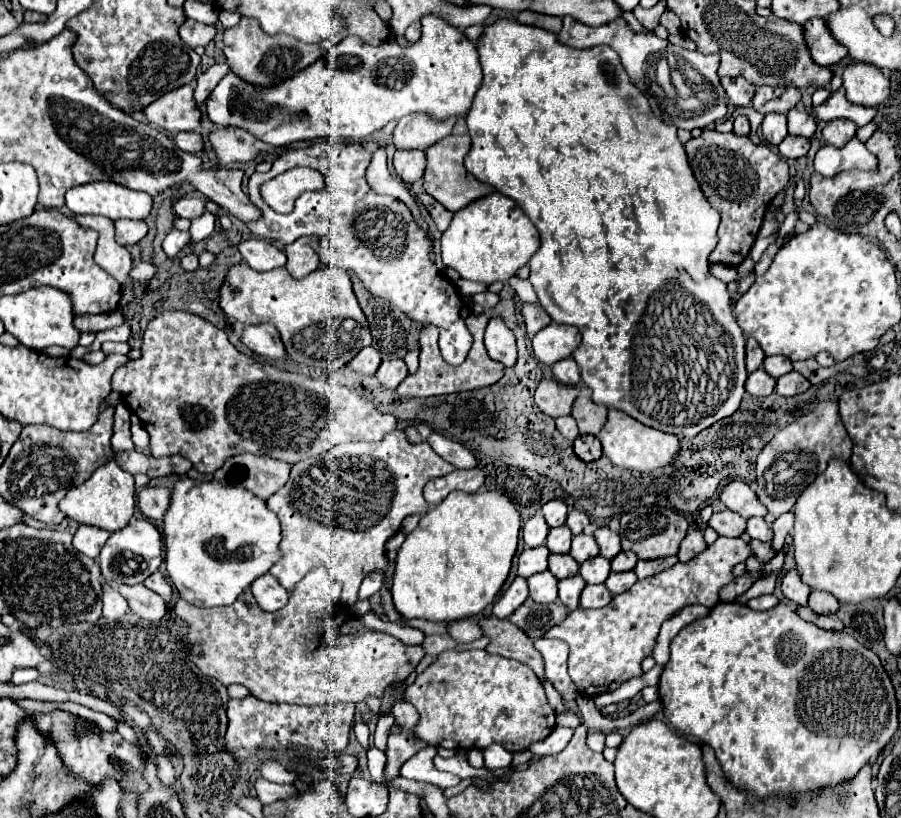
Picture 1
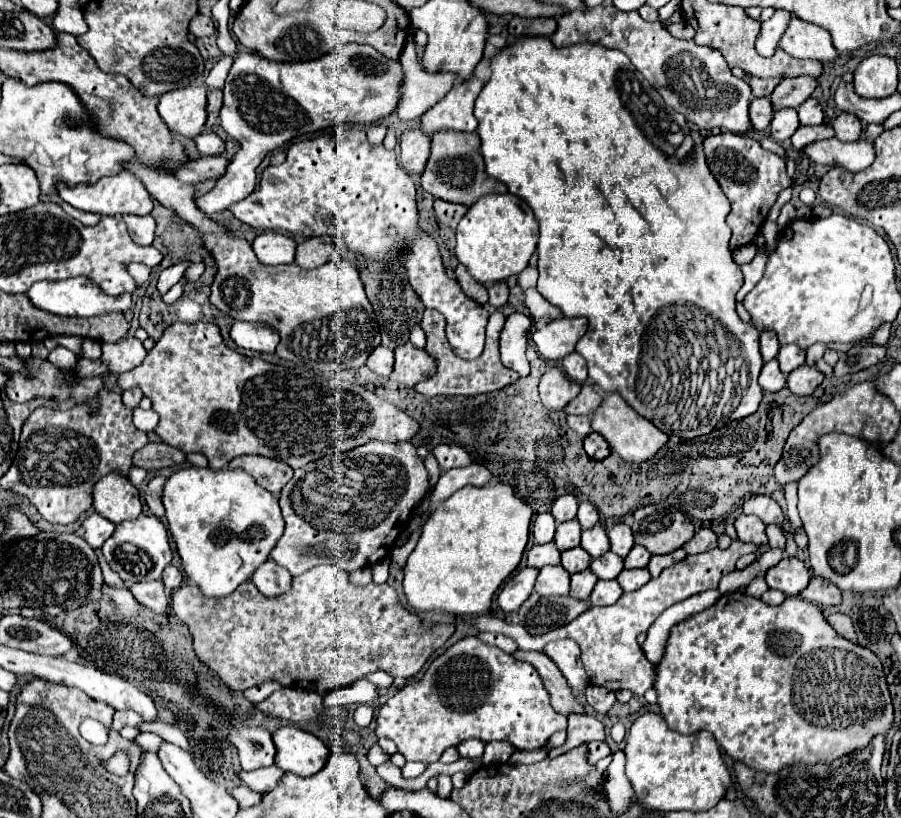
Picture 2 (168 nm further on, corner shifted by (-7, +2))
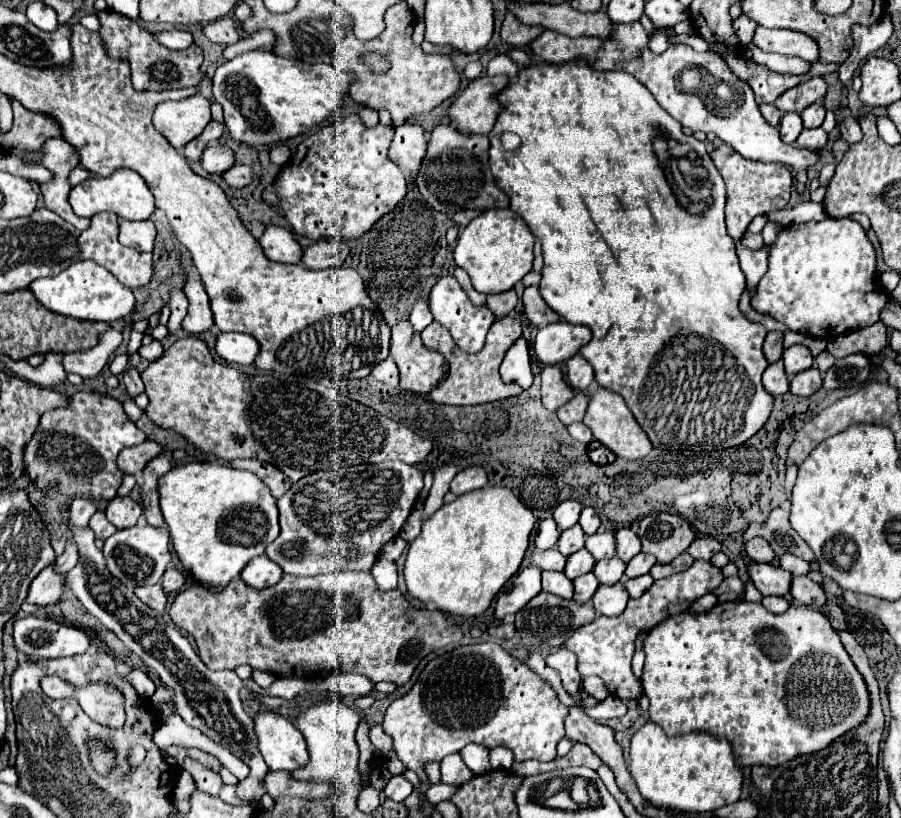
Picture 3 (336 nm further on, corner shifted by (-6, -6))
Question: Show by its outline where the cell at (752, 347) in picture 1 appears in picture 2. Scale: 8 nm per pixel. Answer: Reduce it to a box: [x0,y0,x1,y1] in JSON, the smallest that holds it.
[761,330,779,362]

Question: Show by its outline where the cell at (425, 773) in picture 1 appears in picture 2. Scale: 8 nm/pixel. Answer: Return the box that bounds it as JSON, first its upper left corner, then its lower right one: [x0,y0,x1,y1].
[401,762,427,778]

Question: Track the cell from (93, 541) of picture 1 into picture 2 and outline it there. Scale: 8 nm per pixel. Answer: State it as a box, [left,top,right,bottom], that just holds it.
[83,512,115,550]

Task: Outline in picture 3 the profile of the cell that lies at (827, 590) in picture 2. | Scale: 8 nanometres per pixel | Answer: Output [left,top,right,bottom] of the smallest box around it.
[790,576,826,608]

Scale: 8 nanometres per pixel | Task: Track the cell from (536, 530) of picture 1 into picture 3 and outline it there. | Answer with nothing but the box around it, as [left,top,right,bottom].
[534,518,558,550]

